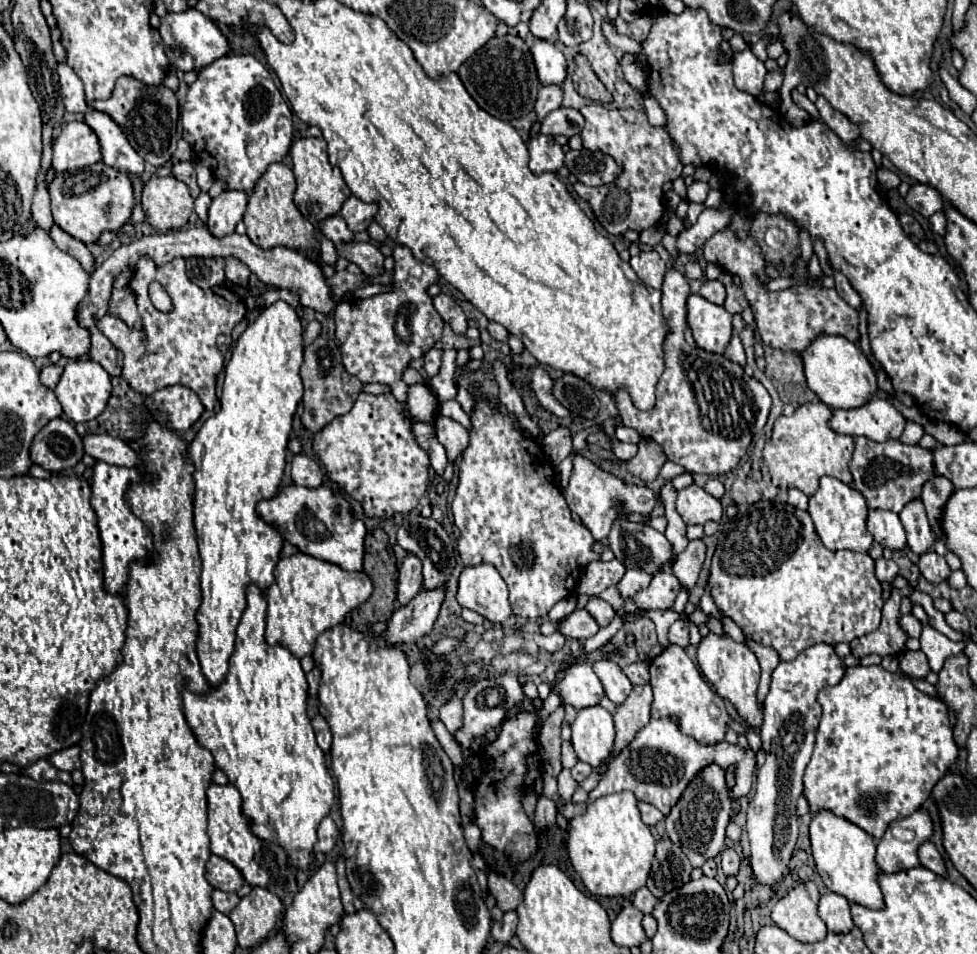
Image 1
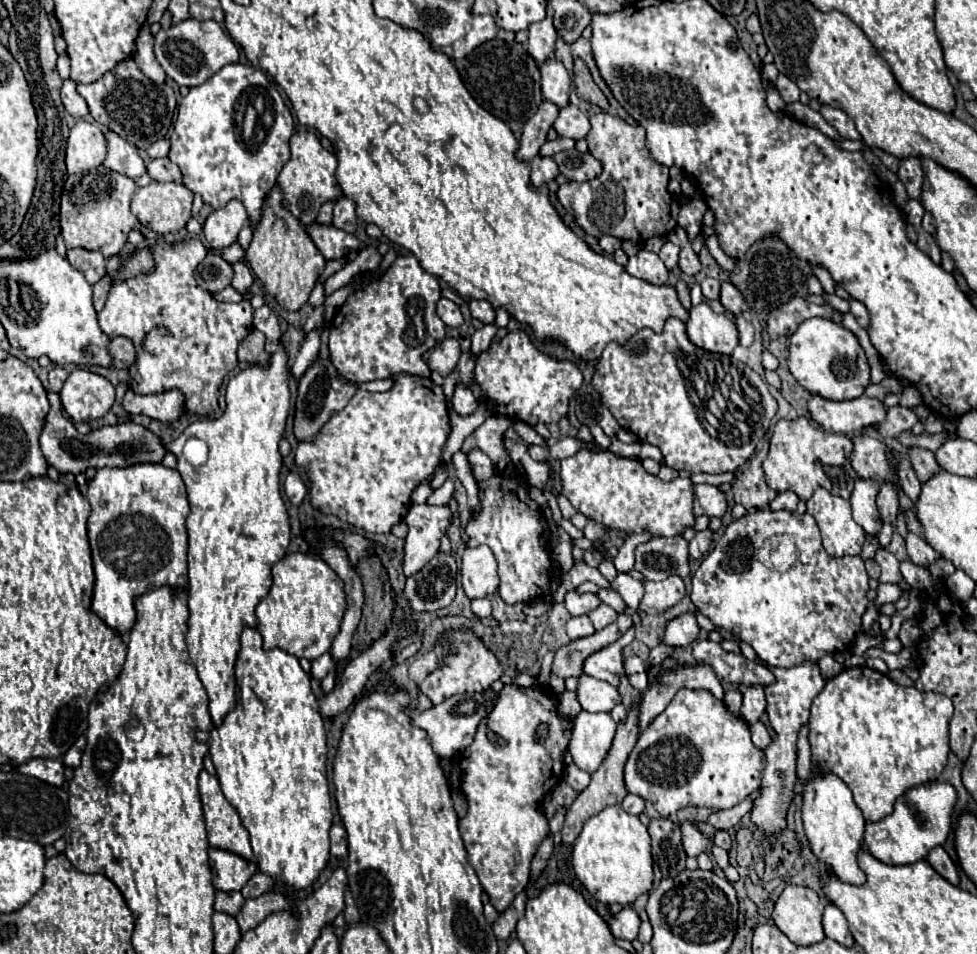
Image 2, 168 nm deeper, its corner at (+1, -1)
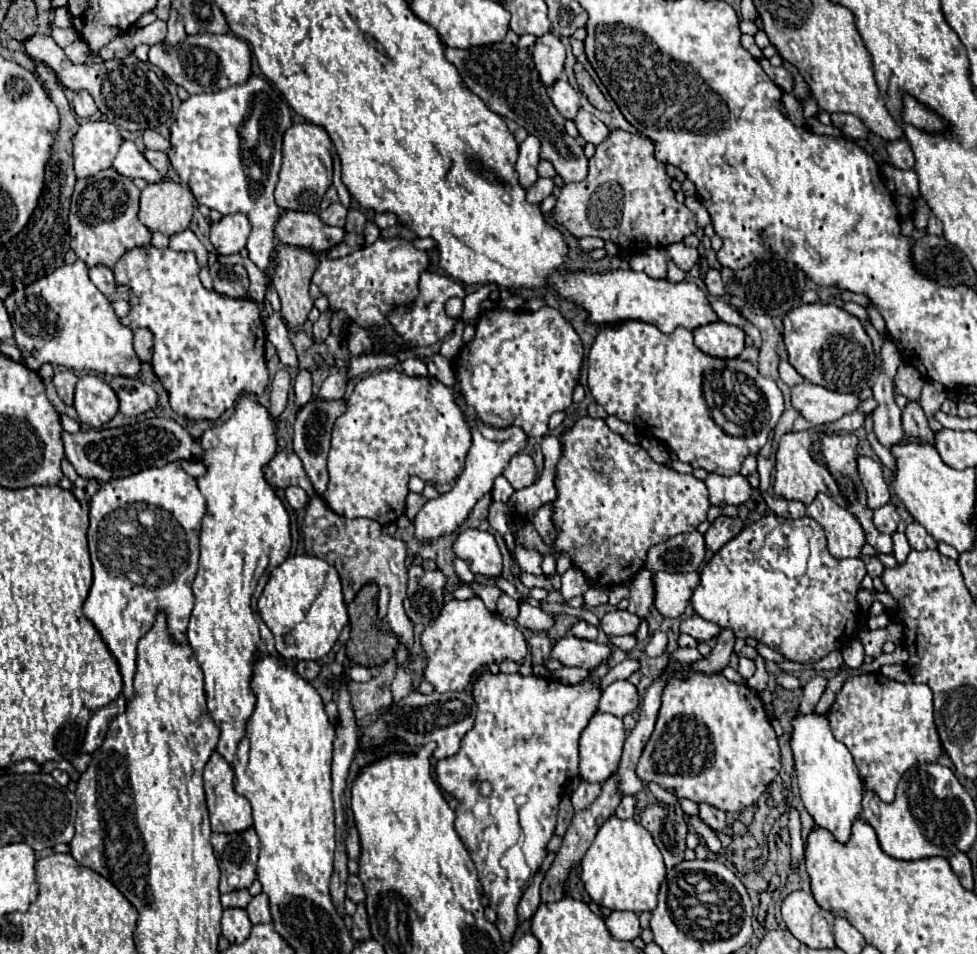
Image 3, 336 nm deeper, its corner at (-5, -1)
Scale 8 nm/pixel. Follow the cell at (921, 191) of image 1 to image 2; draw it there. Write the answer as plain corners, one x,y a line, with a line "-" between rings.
903,158
899,162
899,170
897,170
899,180
905,184
909,198
919,200
921,198
921,186
923,186
923,170
921,170
921,162
919,158

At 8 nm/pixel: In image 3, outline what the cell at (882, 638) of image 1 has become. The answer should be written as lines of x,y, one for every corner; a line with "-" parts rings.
817,430
783,434
777,450
777,474
773,488
777,496
783,496
787,500
799,500
807,506
819,492
825,492
839,506
847,508
859,518
867,536
867,544
871,544
877,554
893,554
891,536
881,534
873,526
873,512
867,508
867,494
863,492
863,484
857,474
857,444
859,438
855,434
825,434

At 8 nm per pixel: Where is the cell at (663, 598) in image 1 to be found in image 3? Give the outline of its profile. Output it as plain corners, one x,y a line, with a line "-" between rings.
655,572
653,574
653,586
655,586
655,608
659,614
667,618
679,618
699,584
699,574
667,574
667,572

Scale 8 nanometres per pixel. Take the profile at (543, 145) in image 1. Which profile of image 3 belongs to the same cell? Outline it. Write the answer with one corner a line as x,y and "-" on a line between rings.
537,178
537,182
527,190
527,200
529,202
543,202
551,192
555,184
553,178

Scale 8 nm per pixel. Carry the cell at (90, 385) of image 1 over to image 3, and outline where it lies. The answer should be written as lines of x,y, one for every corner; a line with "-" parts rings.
85,374
75,386
75,410
81,424
103,428
119,410
119,398
107,380
97,374

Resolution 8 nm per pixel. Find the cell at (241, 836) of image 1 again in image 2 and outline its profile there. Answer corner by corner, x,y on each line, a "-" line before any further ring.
201,770
199,794
203,802
203,812
205,812
209,844
213,848
235,852
247,860
255,860
245,826
241,824
237,810
225,800
217,776
211,776
205,770

